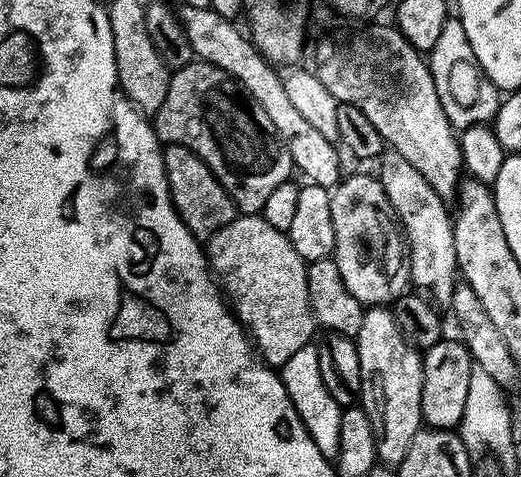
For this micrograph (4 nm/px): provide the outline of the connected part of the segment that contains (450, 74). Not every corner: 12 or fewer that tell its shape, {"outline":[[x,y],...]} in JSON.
{"outline":[[460,19],[427,62],[453,128],[488,124],[502,93]]}

